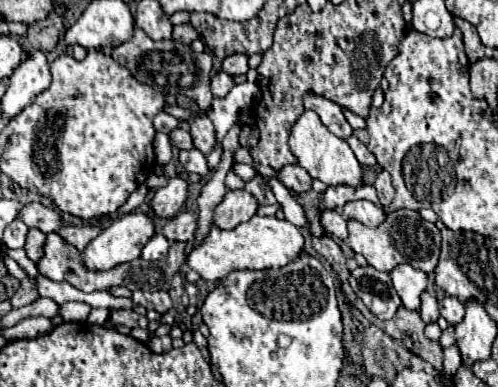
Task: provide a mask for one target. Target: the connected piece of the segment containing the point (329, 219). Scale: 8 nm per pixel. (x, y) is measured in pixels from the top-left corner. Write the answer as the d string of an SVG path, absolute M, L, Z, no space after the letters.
M322 211L322 225L324 225L326 231L330 231L332 235L336 235L342 241L348 237L346 219L336 211Z

